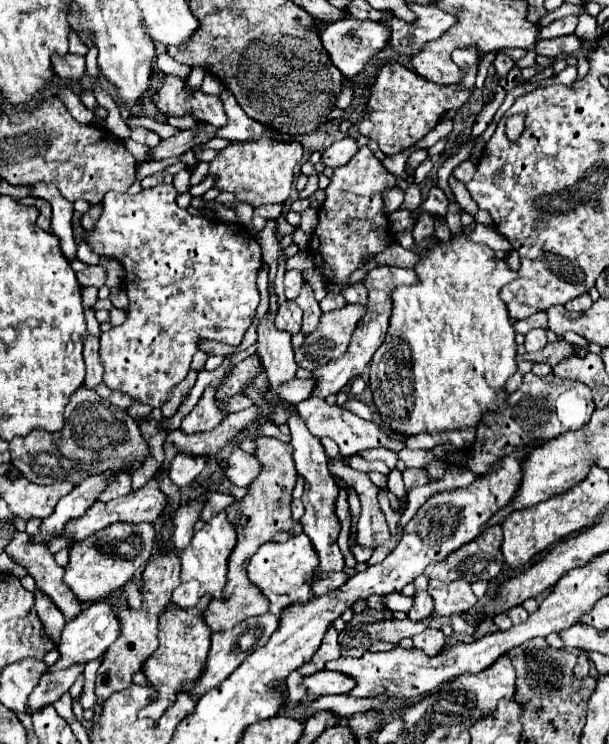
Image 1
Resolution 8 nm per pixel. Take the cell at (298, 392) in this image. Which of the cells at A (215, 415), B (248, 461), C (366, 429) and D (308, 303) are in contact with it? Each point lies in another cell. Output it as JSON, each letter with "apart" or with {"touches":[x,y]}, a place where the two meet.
{"A":"apart","B":"apart","C":{"touches":[304,399]},"D":"apart"}

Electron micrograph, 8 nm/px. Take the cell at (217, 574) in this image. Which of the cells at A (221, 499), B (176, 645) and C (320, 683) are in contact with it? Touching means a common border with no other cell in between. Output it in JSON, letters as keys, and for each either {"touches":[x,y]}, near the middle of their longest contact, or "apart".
{"A":{"touches":[215,516]},"B":{"touches":[197,602]},"C":"apart"}

